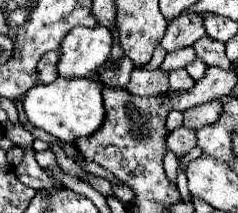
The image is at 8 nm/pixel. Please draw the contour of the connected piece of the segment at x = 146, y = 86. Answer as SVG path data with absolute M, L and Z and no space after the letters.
M135 68L131 72L131 80L127 84L127 90L131 94L137 96L157 96L157 94L165 94L169 92L169 82L167 82L167 74L161 70L143 70L143 68Z

